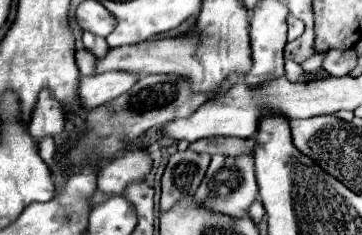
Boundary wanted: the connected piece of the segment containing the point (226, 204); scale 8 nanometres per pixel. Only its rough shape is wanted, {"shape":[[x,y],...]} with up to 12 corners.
{"shape":[[212,156],[196,198],[242,216],[258,186],[254,158]]}

